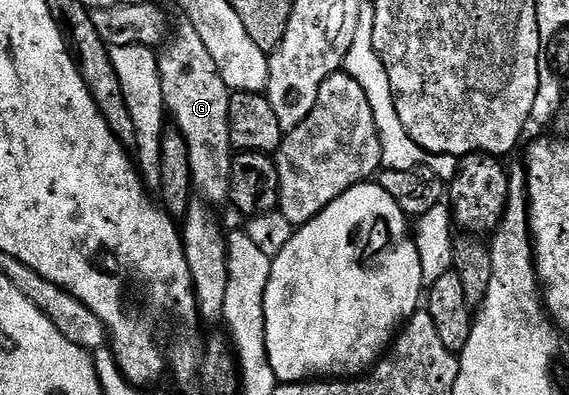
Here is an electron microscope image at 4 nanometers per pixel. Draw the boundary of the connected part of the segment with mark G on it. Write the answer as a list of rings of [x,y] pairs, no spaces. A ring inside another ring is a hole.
[[[187,23],[167,39],[158,56],[158,72],[164,107],[180,131],[189,154],[193,193],[210,206],[226,204],[234,147],[230,134],[231,91],[219,76],[212,55],[195,28]]]

